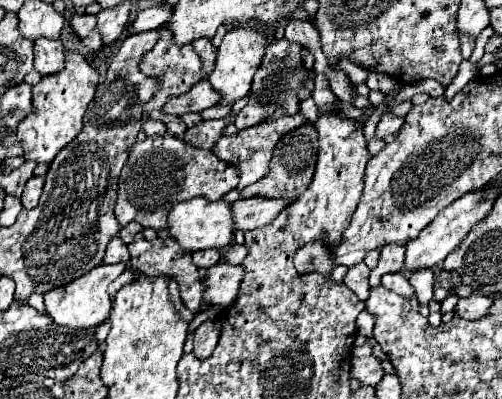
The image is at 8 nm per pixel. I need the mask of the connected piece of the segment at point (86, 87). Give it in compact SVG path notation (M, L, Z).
M68 51L66 69L42 77L42 81L34 85L32 89L34 111L18 125L18 139L24 147L26 159L36 163L50 163L58 155L58 151L80 133L82 117L96 93L98 83L100 83L98 71L80 53Z

